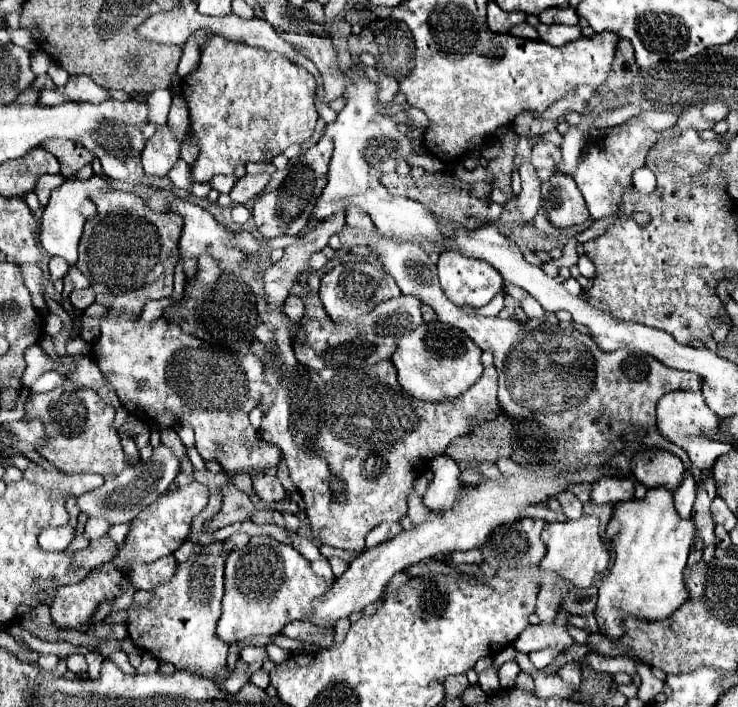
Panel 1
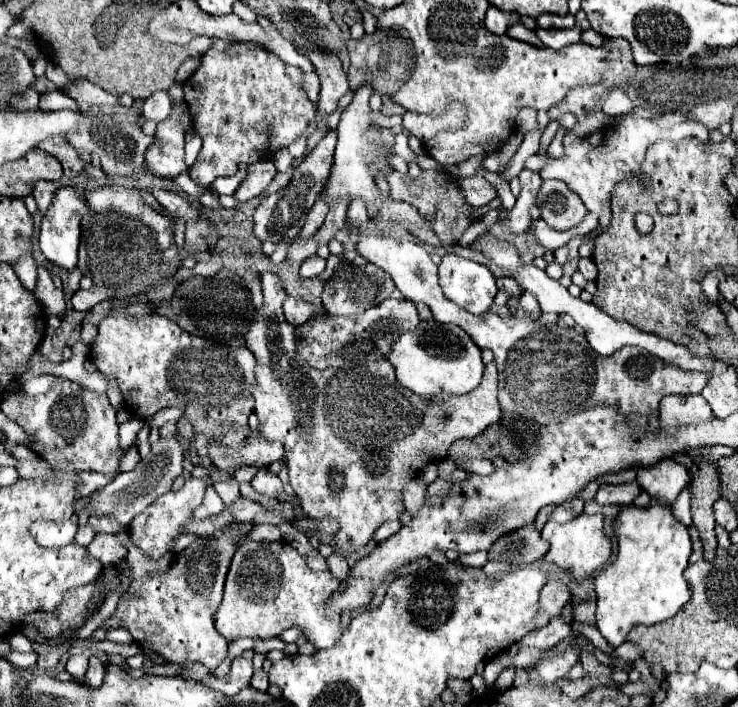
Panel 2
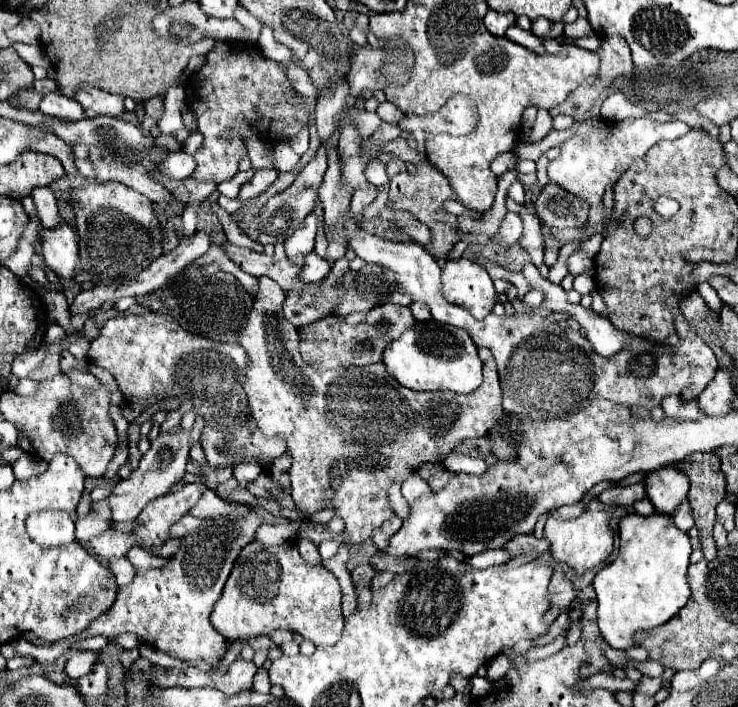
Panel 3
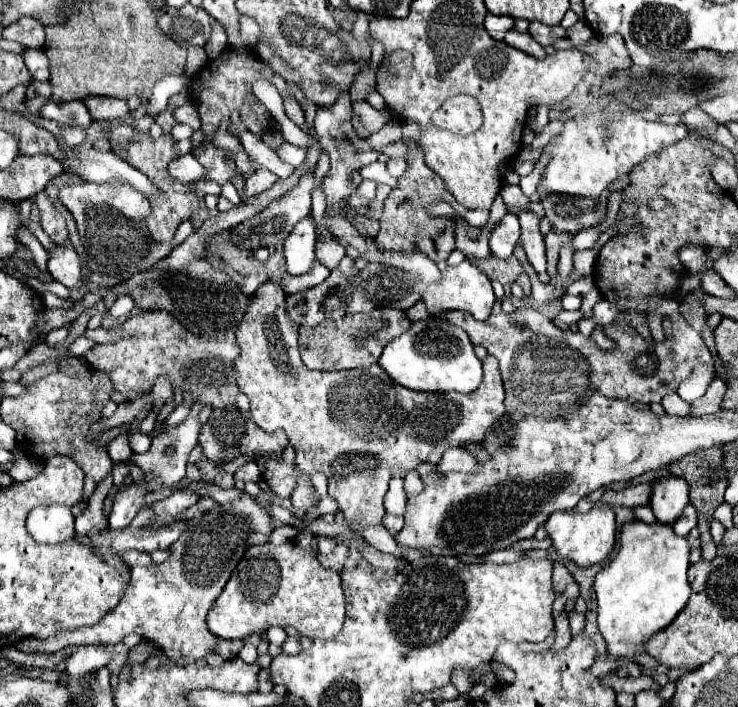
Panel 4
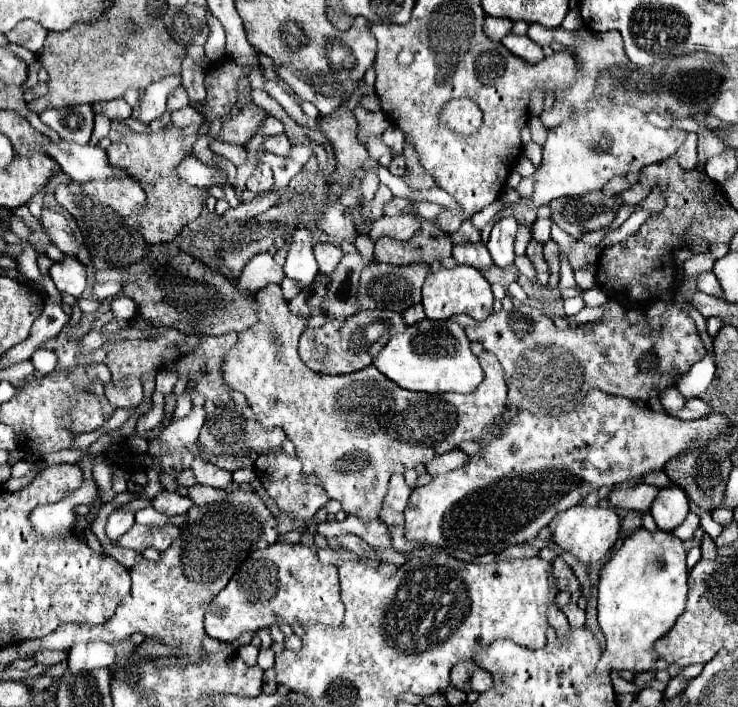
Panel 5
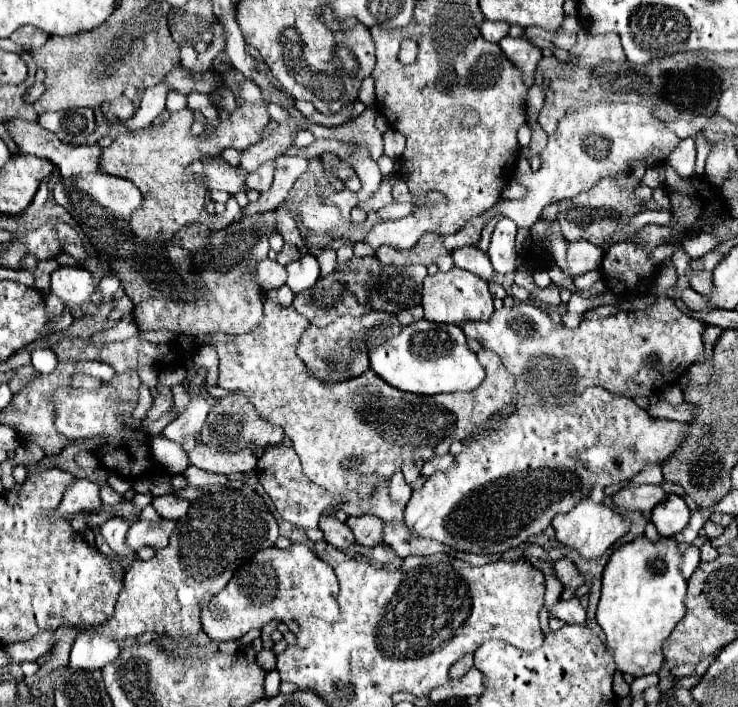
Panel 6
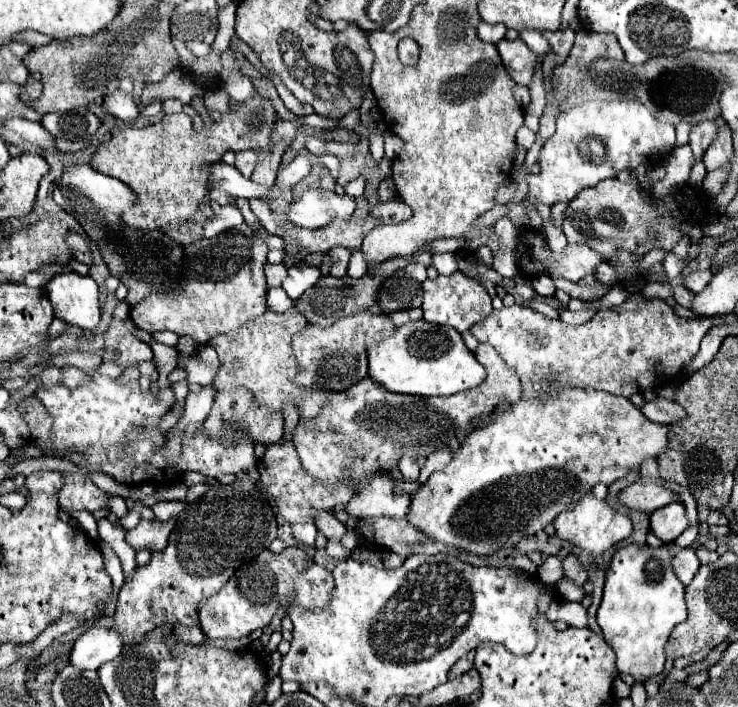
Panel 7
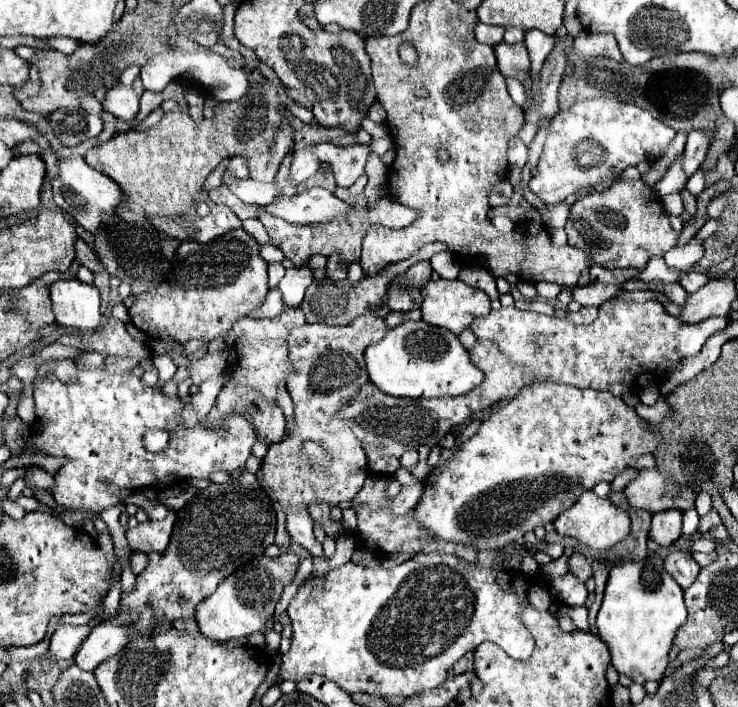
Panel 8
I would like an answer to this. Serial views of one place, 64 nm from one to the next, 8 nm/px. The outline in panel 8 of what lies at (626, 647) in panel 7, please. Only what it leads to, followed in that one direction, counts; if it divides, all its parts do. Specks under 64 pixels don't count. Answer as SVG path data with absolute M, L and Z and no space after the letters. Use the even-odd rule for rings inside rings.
M648 554L642 562L624 562L610 570L602 608L596 618L598 638L608 644L612 666L632 682L660 682L668 668L668 652L678 628L686 622L682 588L664 572L662 558Z

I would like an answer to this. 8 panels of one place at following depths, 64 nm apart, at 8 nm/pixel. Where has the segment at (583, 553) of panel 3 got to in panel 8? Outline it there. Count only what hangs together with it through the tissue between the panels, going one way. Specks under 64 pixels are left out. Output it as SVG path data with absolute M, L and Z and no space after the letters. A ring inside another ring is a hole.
M586 490L580 494L580 498L576 500L572 508L562 512L554 520L554 526L558 534L572 536L594 550L606 550L606 548L612 548L616 542L620 542L630 532L630 518L626 510L620 510L608 498L600 498L596 496L594 490Z

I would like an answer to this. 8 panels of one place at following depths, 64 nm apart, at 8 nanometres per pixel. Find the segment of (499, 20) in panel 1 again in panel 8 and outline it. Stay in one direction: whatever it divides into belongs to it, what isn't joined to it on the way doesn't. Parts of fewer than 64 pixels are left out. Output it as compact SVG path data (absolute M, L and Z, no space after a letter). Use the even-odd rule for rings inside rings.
M478 22L476 28L474 28L474 36L480 44L488 44L488 46L496 46L502 42L502 36L504 36L504 28L500 26L488 26L488 24L482 24Z

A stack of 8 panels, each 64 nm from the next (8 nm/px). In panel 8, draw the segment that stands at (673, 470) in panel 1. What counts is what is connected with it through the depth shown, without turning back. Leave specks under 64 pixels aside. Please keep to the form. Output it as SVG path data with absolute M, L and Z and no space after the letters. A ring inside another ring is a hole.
M668 510L652 516L652 528L648 534L650 534L650 540L668 548L680 538L680 530L682 530L682 512Z

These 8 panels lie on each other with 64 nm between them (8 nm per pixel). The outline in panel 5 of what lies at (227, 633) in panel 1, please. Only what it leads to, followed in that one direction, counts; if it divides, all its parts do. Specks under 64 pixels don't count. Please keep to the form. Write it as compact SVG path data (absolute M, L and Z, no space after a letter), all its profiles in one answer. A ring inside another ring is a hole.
M272 544L264 550L252 552L252 556L238 568L228 586L212 600L204 616L206 634L220 642L238 640L244 632L258 632L280 622L308 624L316 616L316 622L338 626L344 618L344 606L340 602L338 570L326 566L304 544Z

